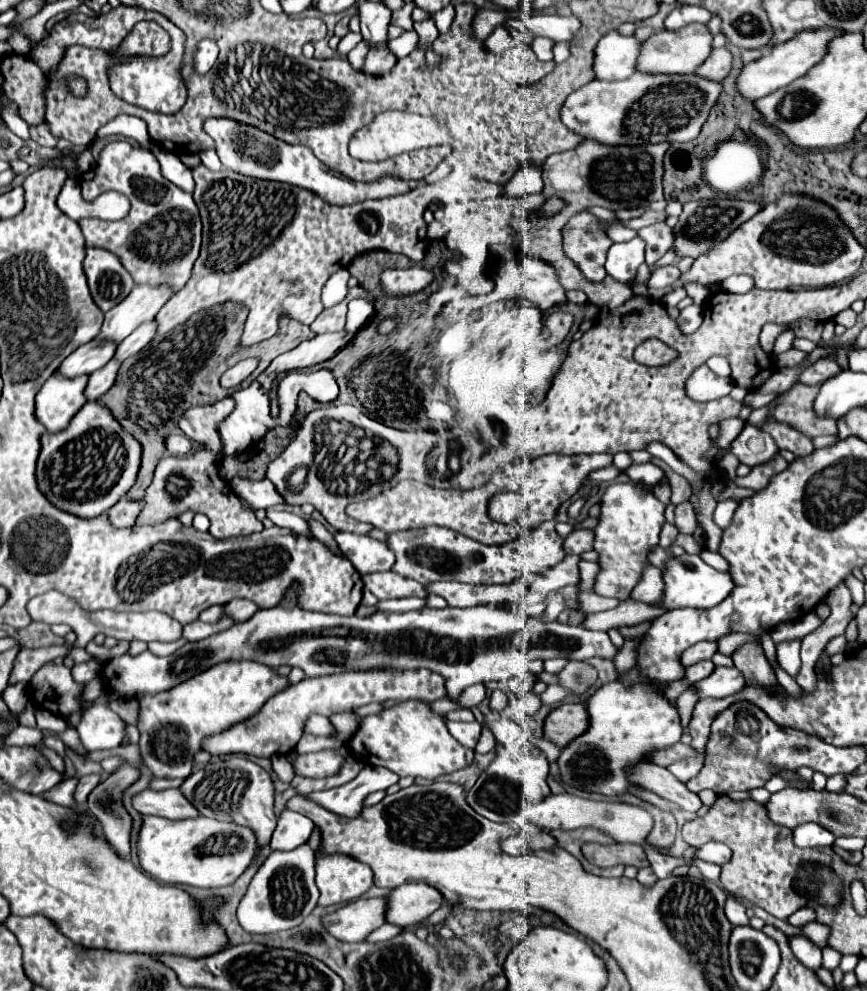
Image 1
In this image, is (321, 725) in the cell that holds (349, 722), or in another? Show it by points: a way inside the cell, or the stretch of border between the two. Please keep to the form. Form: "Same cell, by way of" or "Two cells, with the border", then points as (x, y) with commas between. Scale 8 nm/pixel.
Two cells, with the border (330, 717), (329, 720), (331, 721), (334, 730), (334, 734), (331, 737)

